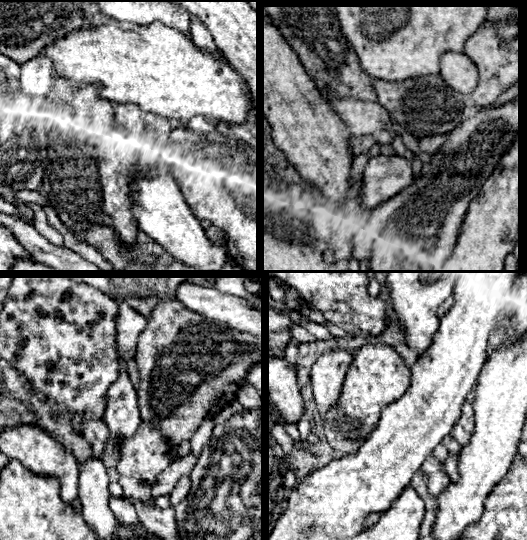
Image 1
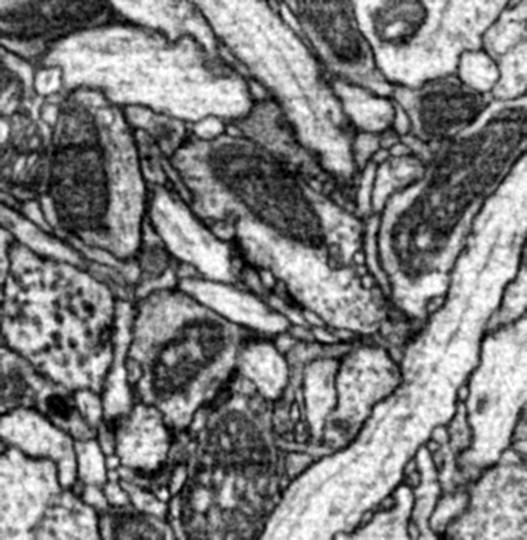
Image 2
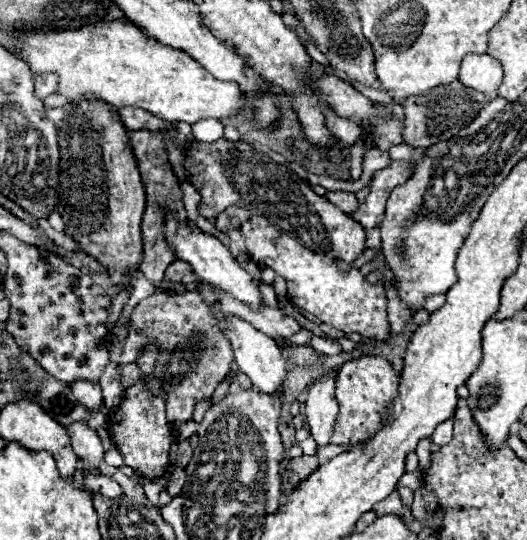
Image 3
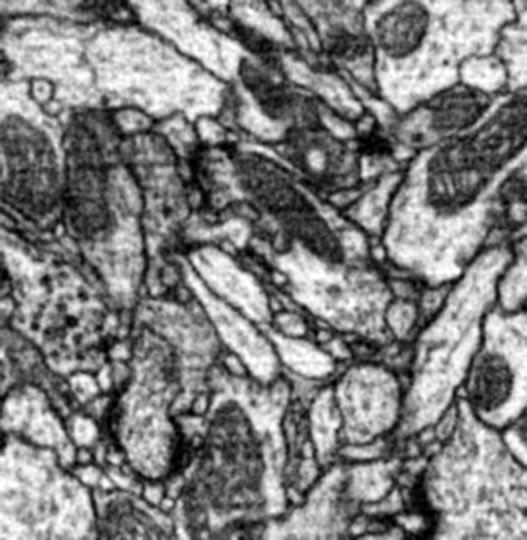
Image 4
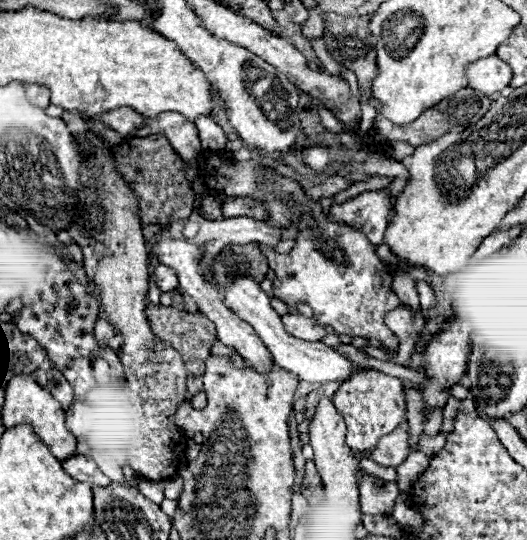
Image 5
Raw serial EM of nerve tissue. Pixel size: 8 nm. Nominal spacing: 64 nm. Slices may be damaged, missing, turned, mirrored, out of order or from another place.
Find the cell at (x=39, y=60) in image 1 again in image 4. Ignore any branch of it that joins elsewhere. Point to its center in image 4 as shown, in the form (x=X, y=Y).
(x=41, y=90)

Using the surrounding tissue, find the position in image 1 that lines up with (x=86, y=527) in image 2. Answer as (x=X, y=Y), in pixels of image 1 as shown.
(x=88, y=537)

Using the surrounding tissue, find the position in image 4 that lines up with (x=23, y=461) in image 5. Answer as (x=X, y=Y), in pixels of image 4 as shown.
(x=23, y=461)

